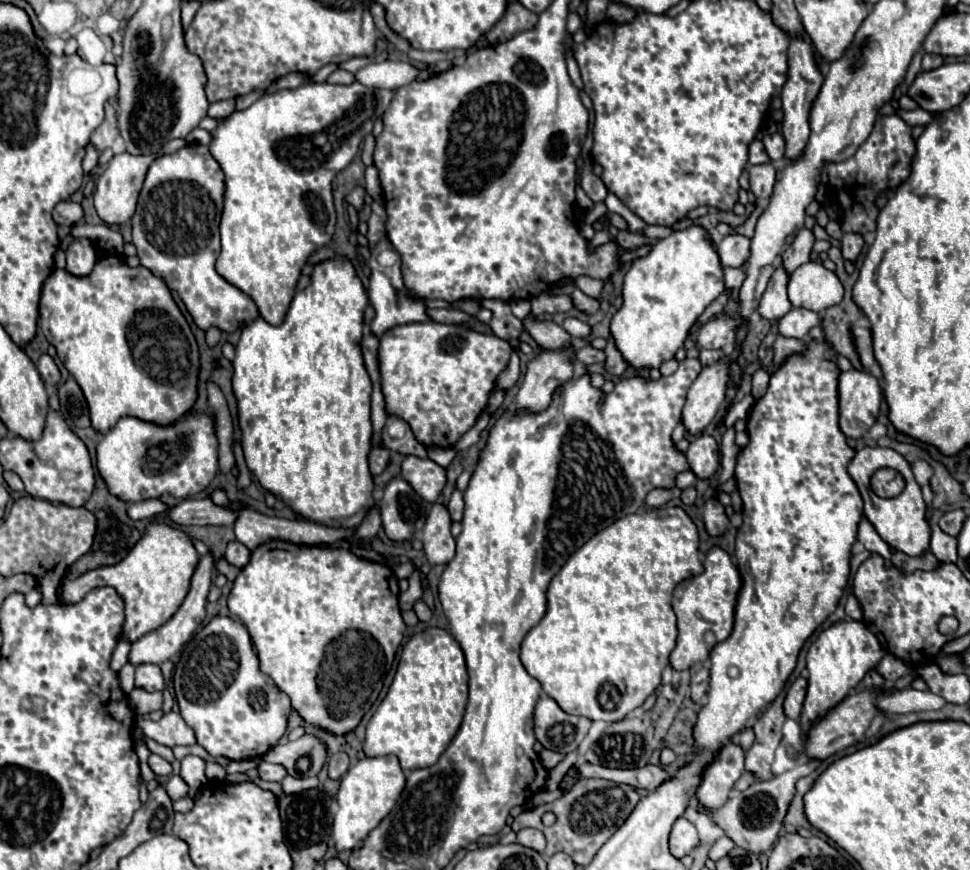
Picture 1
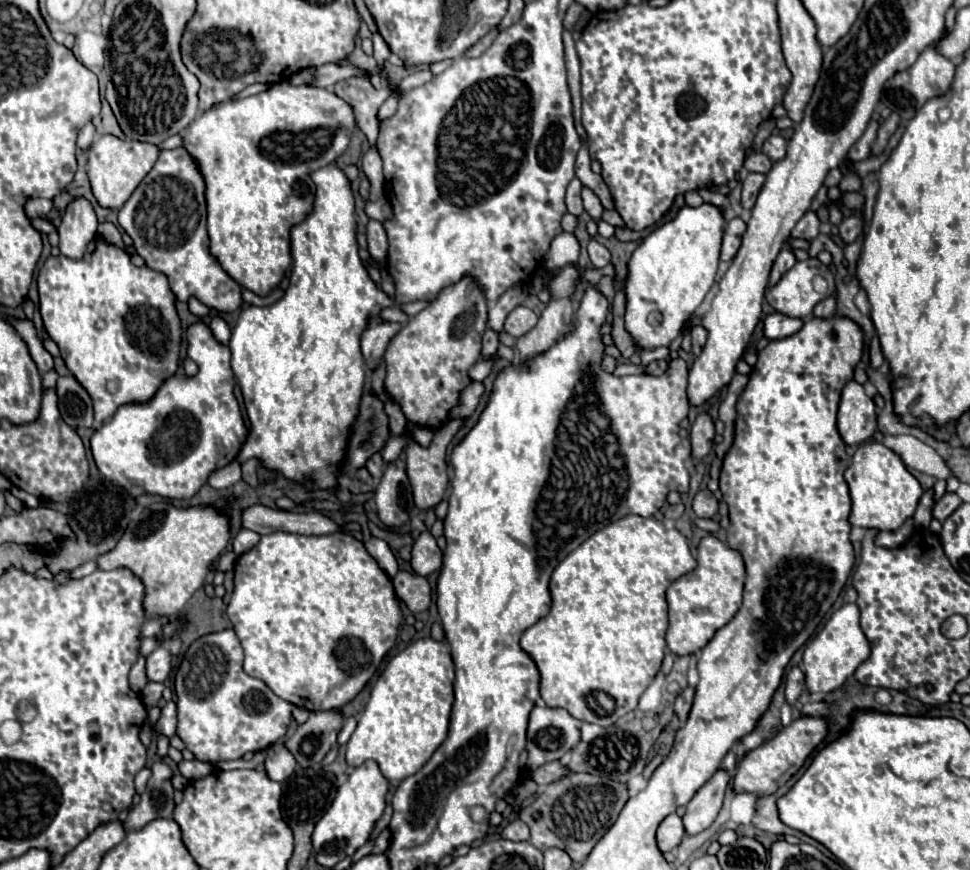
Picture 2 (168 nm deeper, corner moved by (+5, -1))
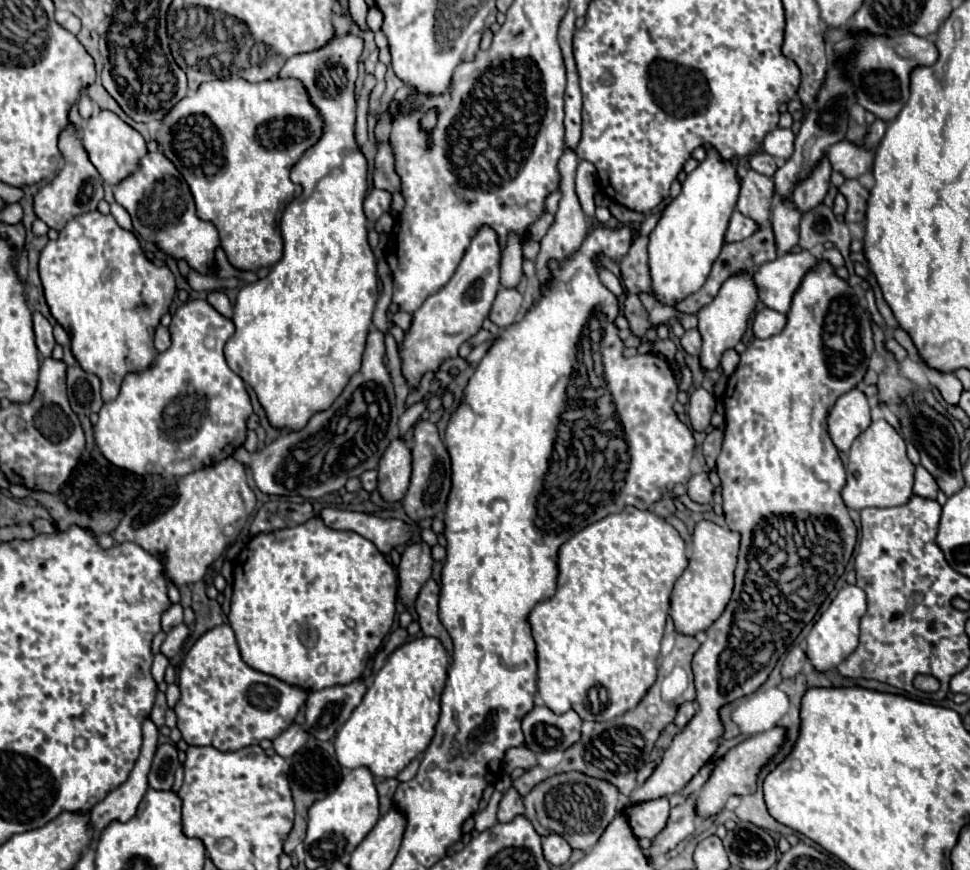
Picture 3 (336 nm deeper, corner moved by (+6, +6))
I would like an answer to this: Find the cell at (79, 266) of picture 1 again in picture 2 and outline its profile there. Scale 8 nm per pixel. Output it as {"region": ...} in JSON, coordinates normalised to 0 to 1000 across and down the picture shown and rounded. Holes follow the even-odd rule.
{"region":[[[86,225],[73,230],[65,244],[61,267],[61,287],[69,297],[86,297],[90,278],[100,271],[100,248],[94,232]]]}

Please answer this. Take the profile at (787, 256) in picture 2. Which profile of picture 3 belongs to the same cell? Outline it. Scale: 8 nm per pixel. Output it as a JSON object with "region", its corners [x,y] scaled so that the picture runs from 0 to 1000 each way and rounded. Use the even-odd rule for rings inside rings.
{"region":[[[800,231],[796,236],[794,256],[798,263],[798,277],[802,291],[814,291],[823,279],[823,259],[827,247],[816,236],[816,231]]]}

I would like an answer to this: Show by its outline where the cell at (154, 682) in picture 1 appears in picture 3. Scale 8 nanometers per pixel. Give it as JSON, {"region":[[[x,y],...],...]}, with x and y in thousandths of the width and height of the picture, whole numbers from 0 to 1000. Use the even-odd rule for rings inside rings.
{"region":[[[188,716],[188,718],[184,718],[184,721],[179,721],[179,723],[171,730],[171,734],[169,734],[167,744],[165,744],[165,751],[167,751],[169,755],[177,757],[177,755],[186,748],[186,744],[188,744],[190,734],[193,734],[195,731],[195,726],[195,721],[192,721],[190,716]]]}

